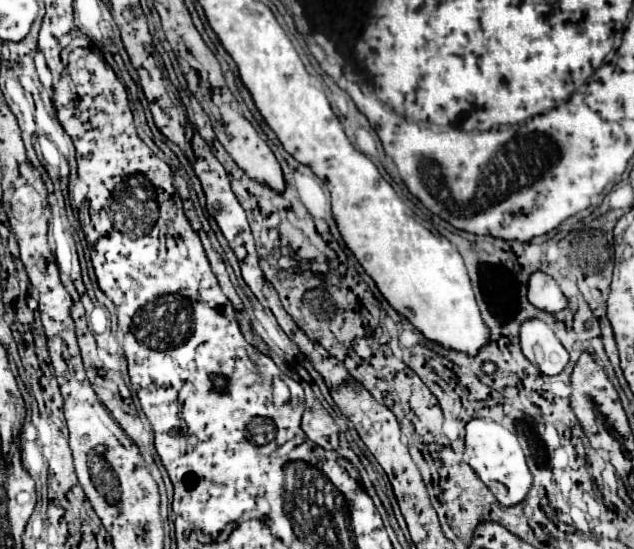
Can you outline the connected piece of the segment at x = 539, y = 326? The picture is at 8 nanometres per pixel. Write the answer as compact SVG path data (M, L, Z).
M525 320L519 330L519 340L525 358L543 374L553 376L563 372L565 364L569 362L569 352L549 330L551 328L543 320Z

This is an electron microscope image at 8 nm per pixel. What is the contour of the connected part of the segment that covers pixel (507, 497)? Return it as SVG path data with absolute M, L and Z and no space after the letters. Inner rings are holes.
M475 418L465 426L465 458L479 480L493 492L503 506L515 506L525 500L533 476L525 464L525 454L517 442L517 436L493 420Z

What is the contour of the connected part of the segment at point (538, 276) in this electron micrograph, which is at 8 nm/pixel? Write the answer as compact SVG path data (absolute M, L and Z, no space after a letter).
M533 272L529 276L527 298L535 308L545 312L559 312L567 306L567 298L559 290L557 282L543 272Z

